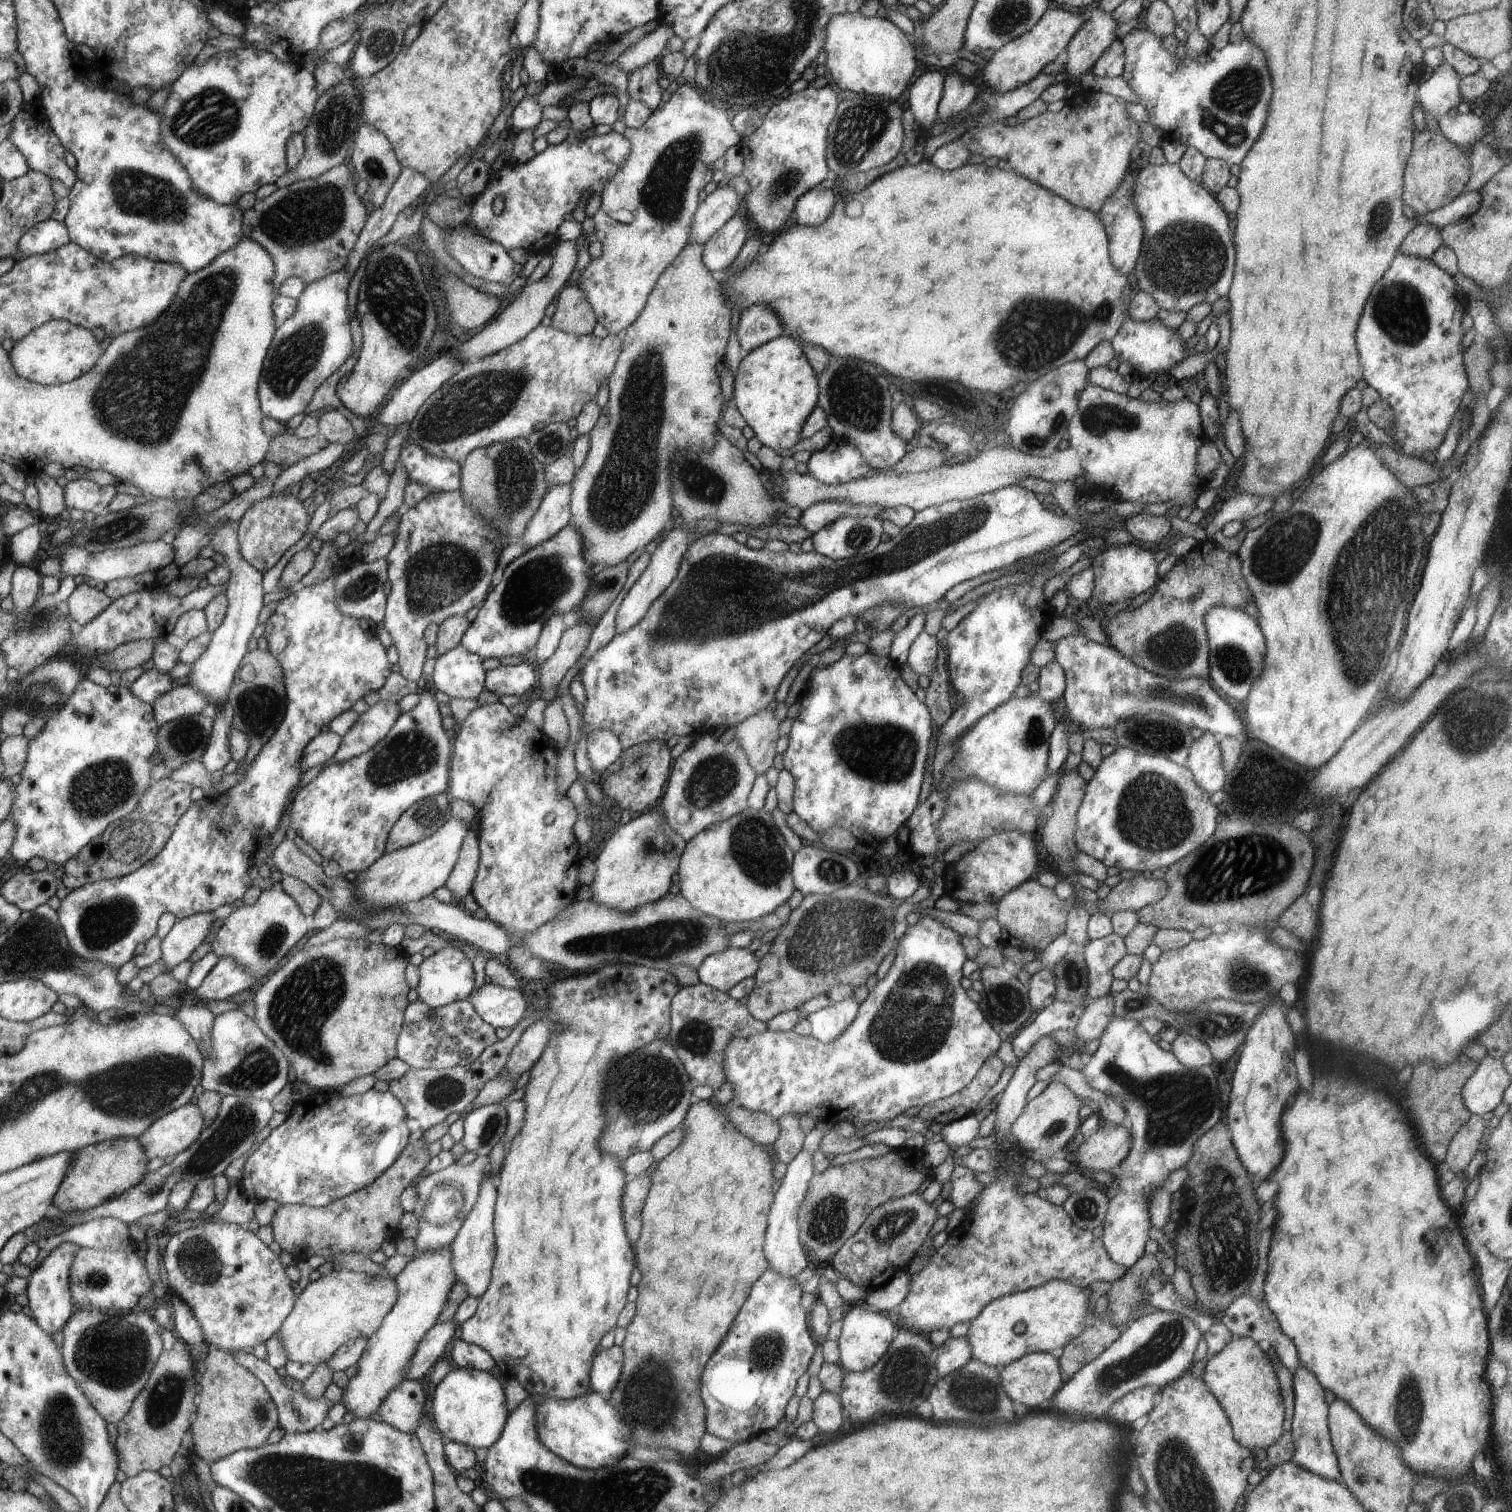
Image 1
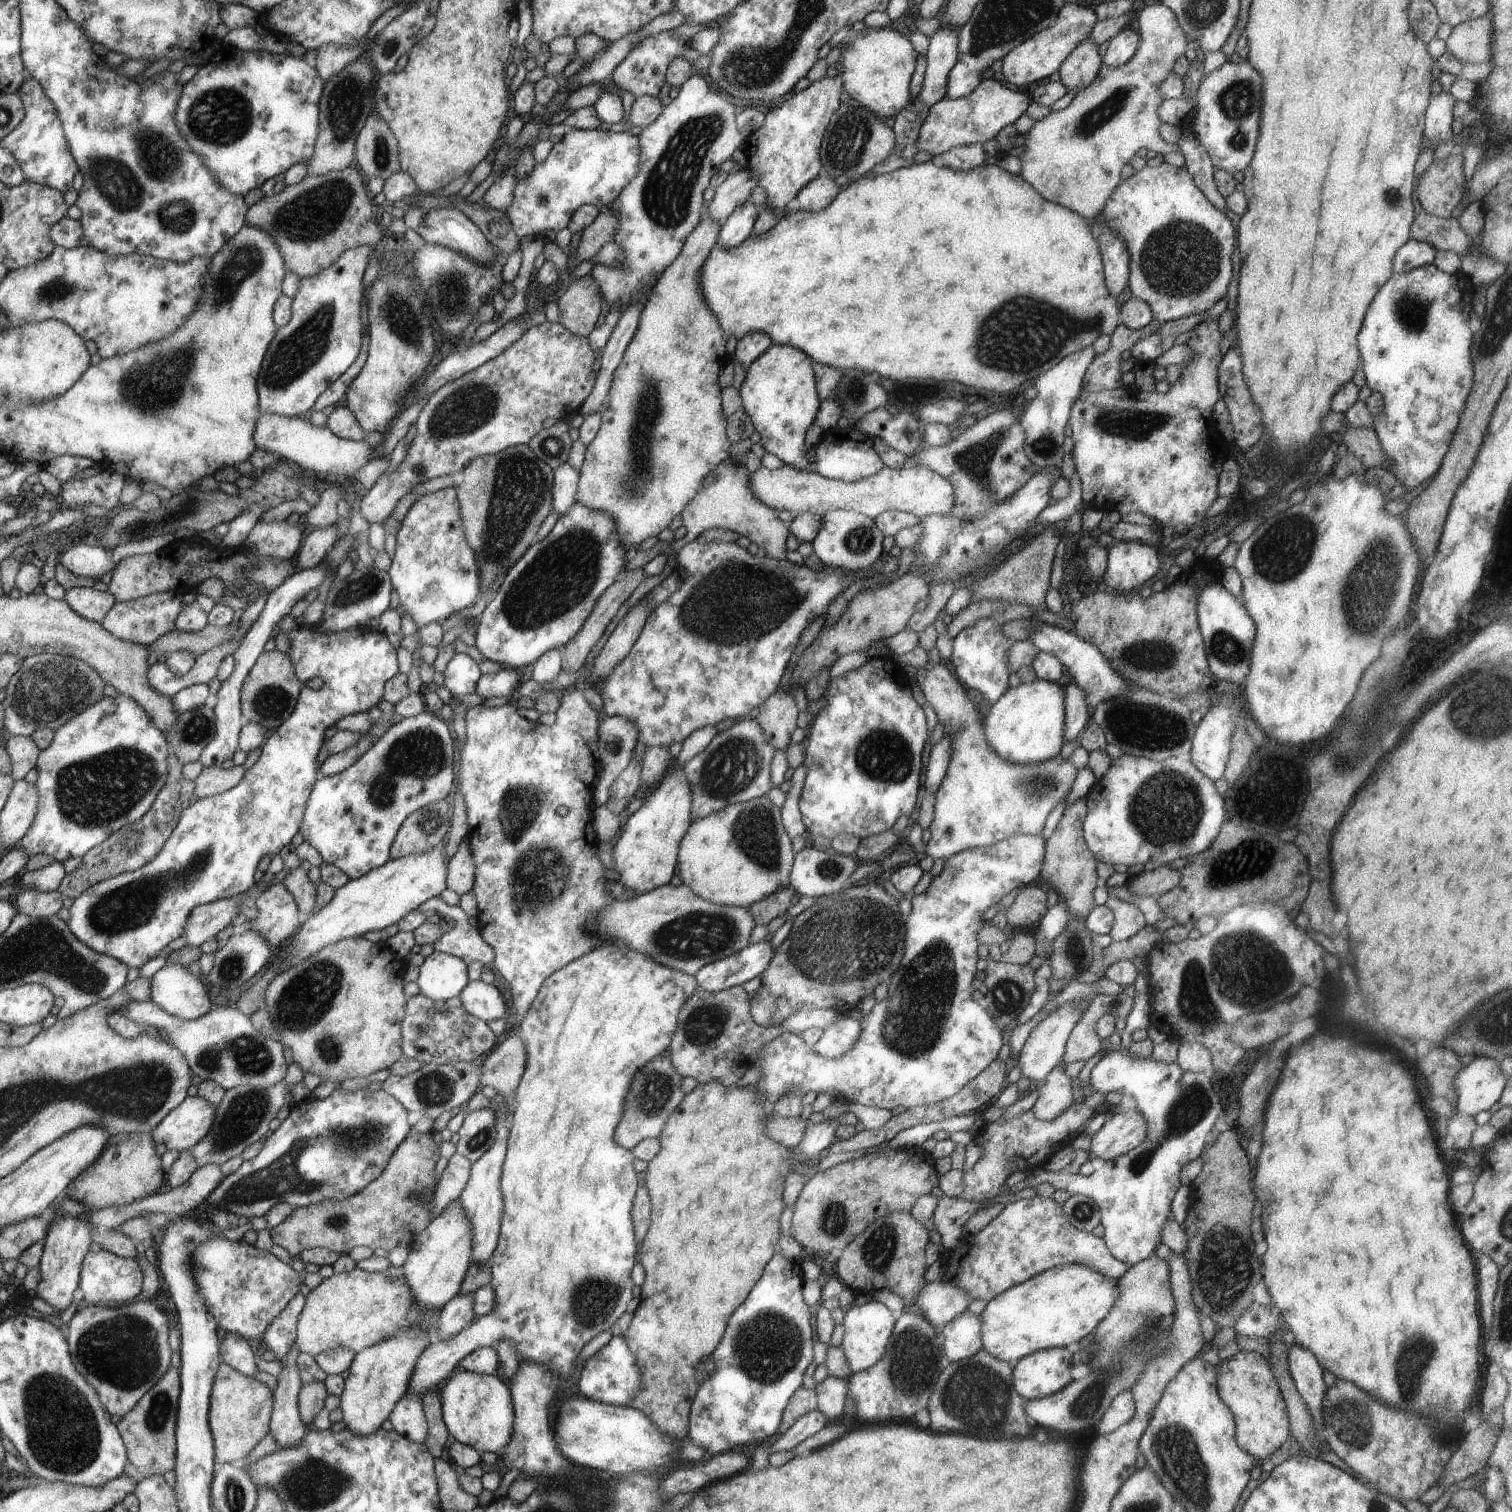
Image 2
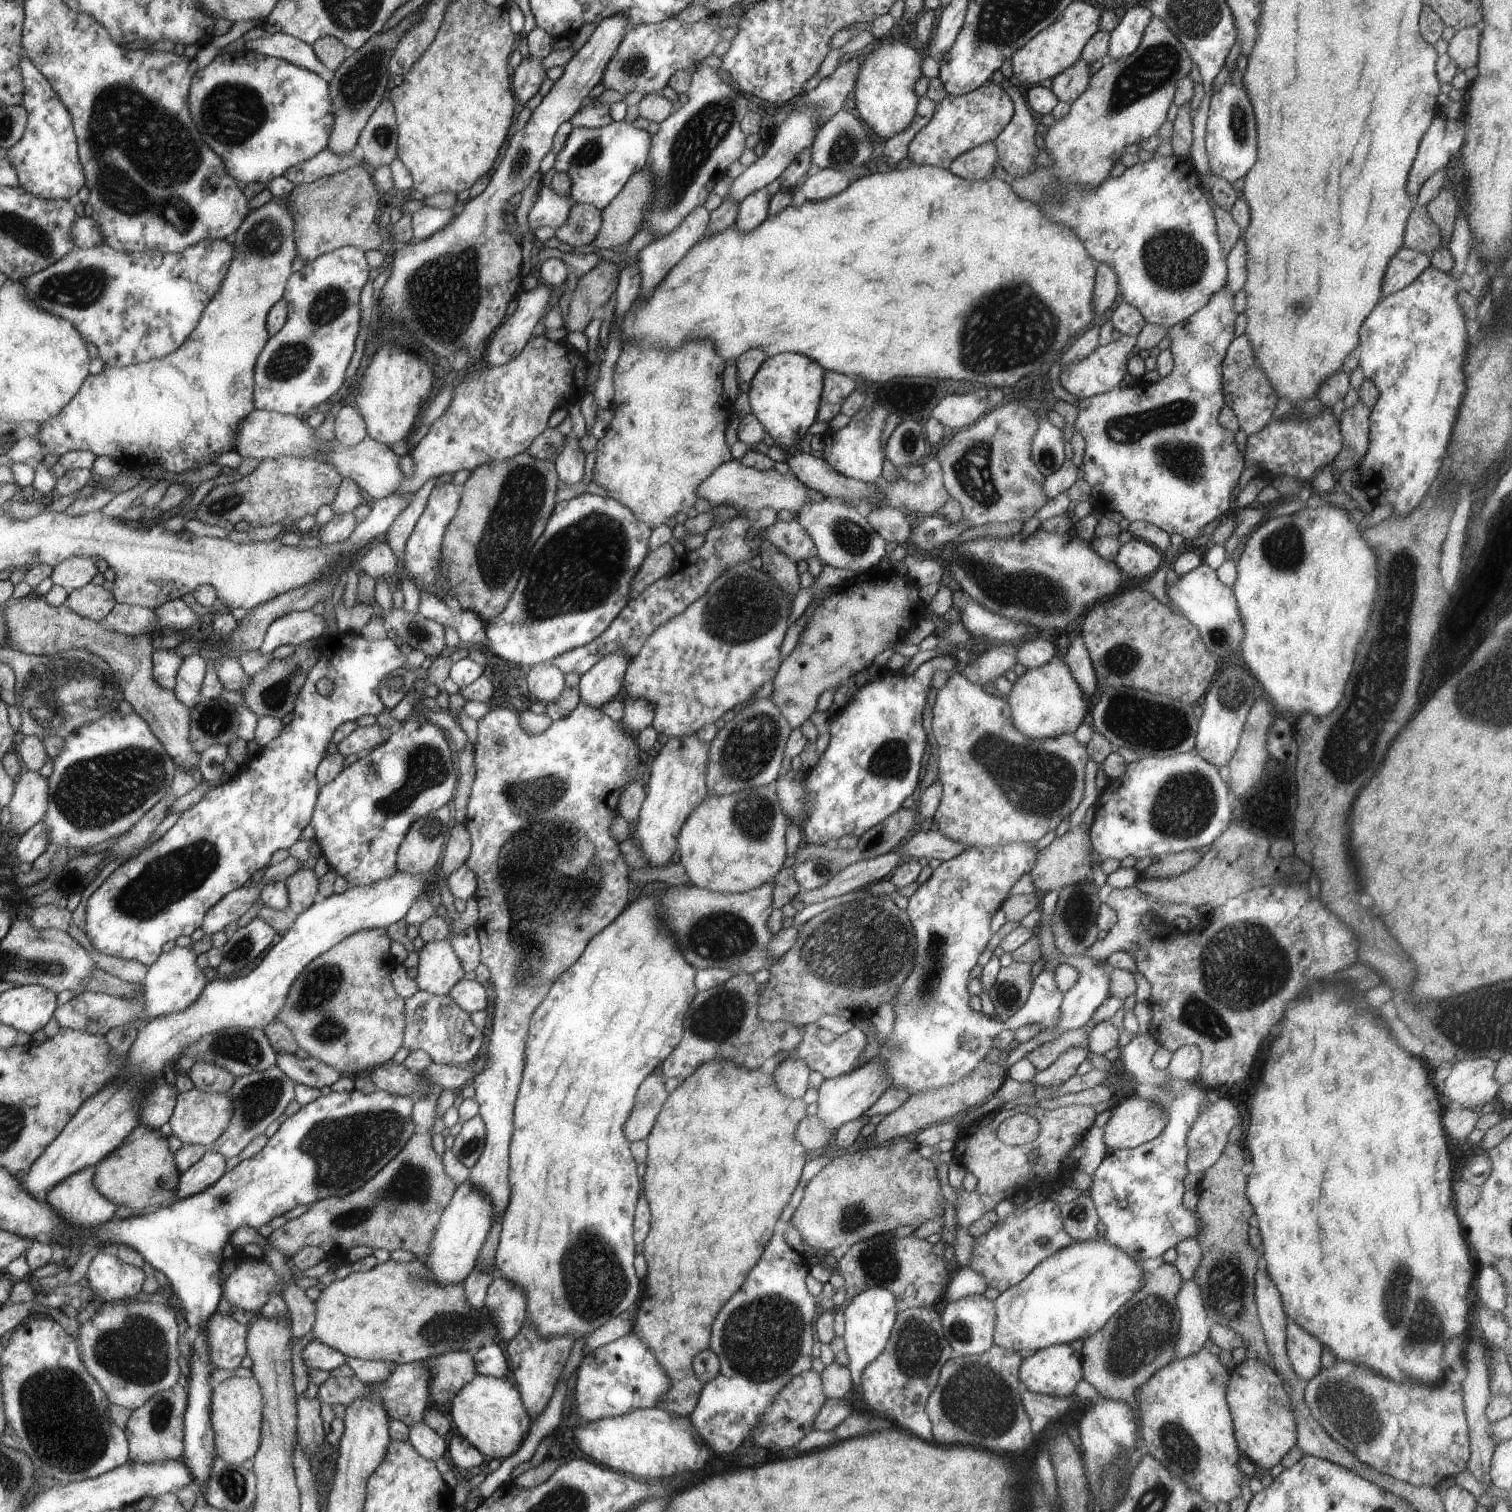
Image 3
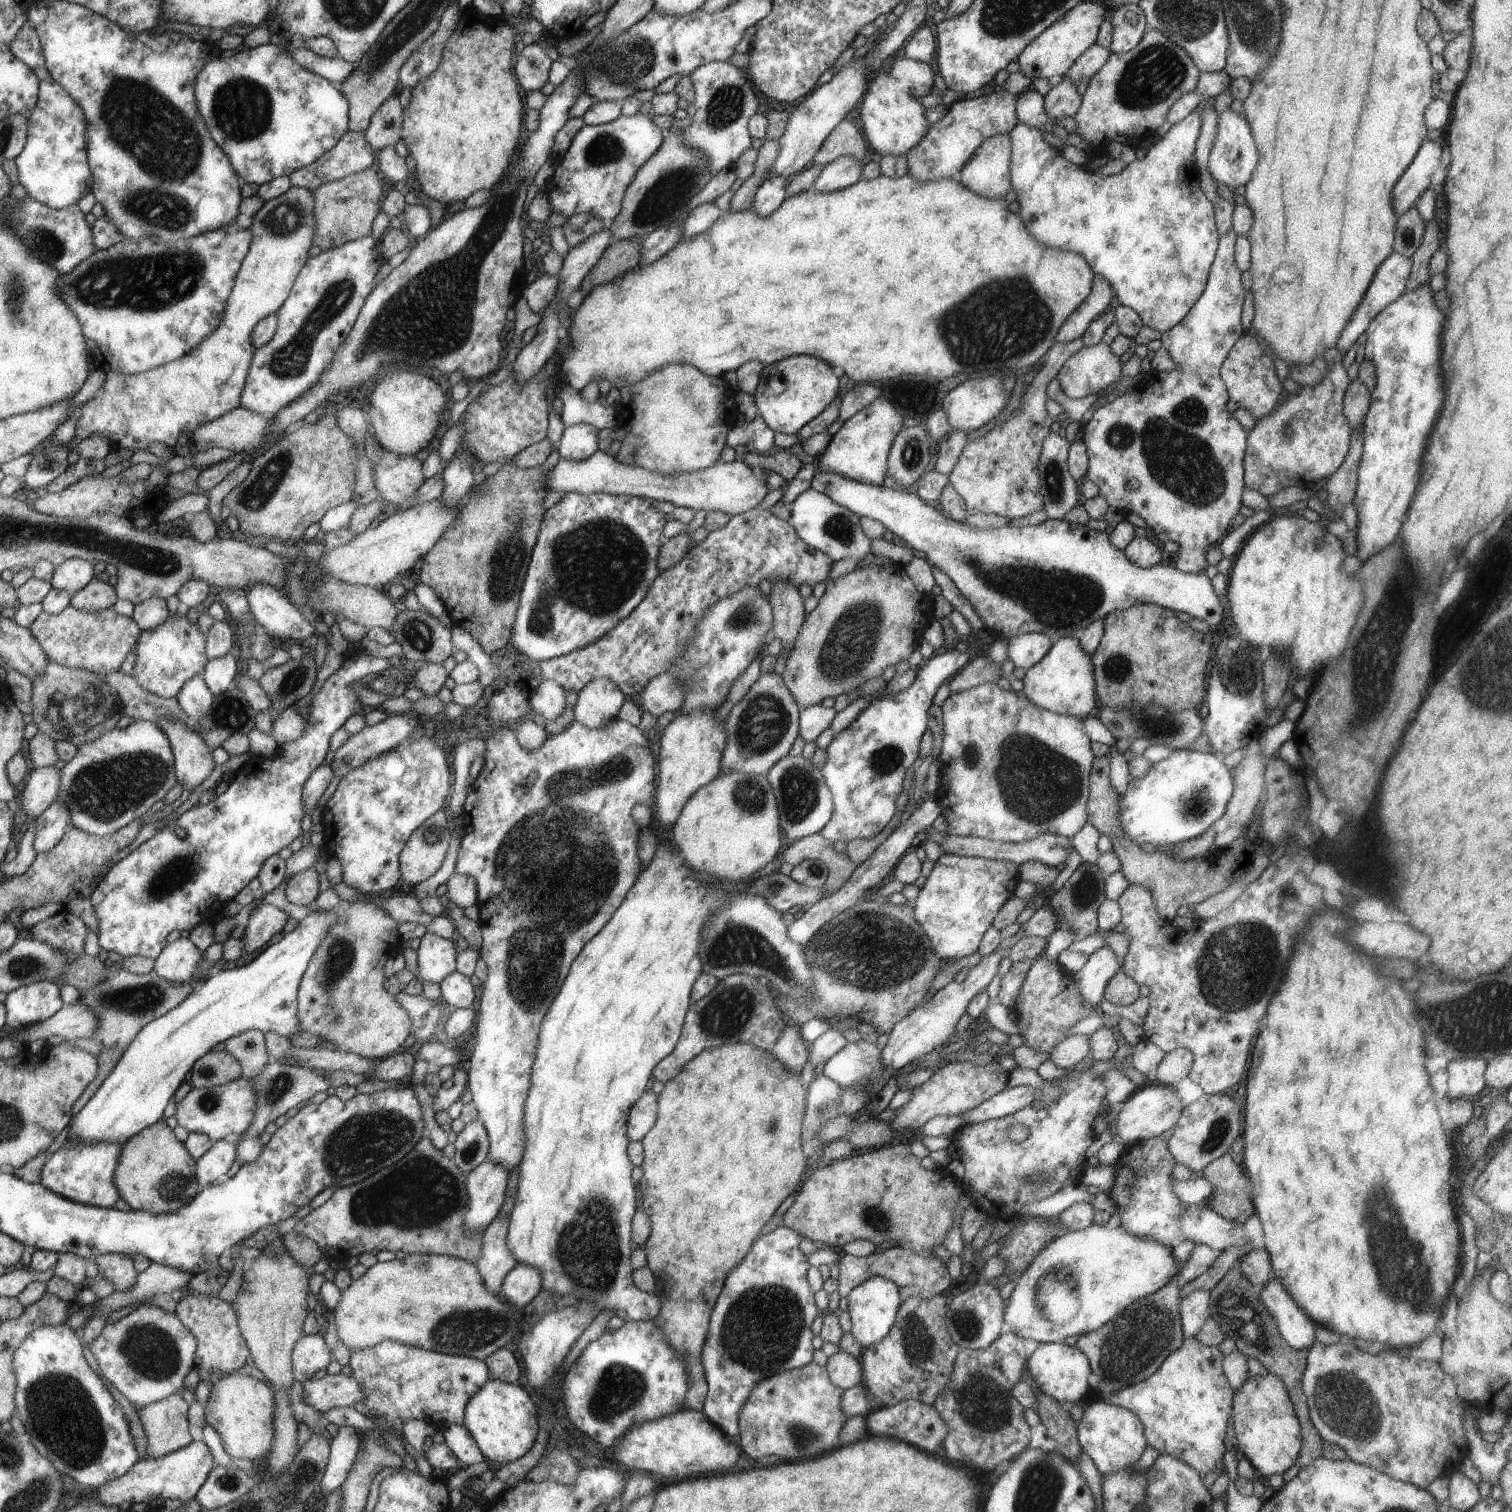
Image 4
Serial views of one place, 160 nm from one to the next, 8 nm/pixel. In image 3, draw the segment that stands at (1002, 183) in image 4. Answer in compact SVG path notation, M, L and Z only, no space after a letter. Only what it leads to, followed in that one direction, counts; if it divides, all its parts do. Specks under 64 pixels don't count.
M986 142L976 146L950 164L950 172L965 180L982 180L993 175L994 167L999 163L995 142Z

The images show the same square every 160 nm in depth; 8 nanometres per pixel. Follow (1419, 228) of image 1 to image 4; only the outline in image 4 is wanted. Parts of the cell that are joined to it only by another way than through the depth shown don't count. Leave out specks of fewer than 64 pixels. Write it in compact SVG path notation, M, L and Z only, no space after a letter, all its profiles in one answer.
M1394 251L1388 258L1381 262L1379 269L1376 274L1372 277L1372 282L1368 286L1368 290L1365 290L1364 296L1360 299L1360 304L1356 307L1356 312L1352 315L1351 321L1344 327L1336 348L1344 354L1356 345L1358 336L1362 334L1368 325L1376 318L1377 314L1380 314L1381 310L1384 310L1391 302L1398 300L1403 295L1403 290L1407 285L1409 274L1411 273L1412 261L1411 258L1405 257L1404 255L1398 254Z

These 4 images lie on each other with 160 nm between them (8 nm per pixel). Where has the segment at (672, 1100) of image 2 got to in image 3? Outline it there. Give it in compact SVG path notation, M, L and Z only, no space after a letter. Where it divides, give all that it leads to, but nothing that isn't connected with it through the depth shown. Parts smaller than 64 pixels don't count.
M656 1074L644 1082L644 1090L640 1090L640 1106L636 1106L636 1114L632 1114L632 1122L628 1122L628 1140L642 1141L647 1139L655 1129L659 1115L663 1111L662 1104L668 1096L664 1080Z

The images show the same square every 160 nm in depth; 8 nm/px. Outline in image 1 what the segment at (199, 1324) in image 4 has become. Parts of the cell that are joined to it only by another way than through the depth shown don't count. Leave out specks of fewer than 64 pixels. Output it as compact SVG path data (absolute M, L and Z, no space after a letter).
M234 1351L232 1354L236 1362L251 1370L252 1374L255 1374L256 1378L259 1378L260 1382L263 1382L264 1386L267 1387L271 1397L275 1399L276 1405L280 1407L280 1426L286 1433L307 1433L320 1428L320 1424L328 1416L329 1409L334 1405L327 1403L323 1396L319 1399L313 1399L306 1397L301 1390L296 1392L291 1390L284 1384L283 1378L278 1375L273 1366L270 1366L266 1361L260 1360L250 1351Z

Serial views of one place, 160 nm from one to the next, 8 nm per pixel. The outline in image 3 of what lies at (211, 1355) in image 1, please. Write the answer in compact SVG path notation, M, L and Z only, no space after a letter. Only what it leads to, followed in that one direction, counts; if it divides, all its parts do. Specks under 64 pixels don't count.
M231 1376L216 1384L212 1390L211 1424L216 1434L219 1456L230 1465L242 1465L252 1460L259 1451L262 1441L263 1392L258 1380Z

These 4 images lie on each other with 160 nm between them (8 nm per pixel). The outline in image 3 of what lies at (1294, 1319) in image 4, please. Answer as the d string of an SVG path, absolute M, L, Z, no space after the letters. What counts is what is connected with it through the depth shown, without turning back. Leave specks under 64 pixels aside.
M1288 1318L1286 1333L1286 1349L1290 1365L1298 1377L1304 1382L1310 1382L1322 1370L1322 1344L1318 1338L1308 1334L1290 1318Z

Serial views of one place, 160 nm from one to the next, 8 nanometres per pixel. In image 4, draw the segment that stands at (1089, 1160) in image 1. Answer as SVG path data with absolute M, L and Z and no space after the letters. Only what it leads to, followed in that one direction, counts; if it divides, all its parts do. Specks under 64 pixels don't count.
M1150 1080L1125 1099L1122 1105L1113 1112L1117 1119L1116 1138L1126 1146L1154 1139L1166 1130L1173 1130L1184 1106L1185 1104L1175 1087Z

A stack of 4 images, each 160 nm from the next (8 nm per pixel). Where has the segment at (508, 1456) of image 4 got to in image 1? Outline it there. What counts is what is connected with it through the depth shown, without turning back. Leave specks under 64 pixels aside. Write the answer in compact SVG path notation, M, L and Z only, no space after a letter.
M465 1367L452 1369L434 1388L432 1412L438 1430L446 1441L477 1448L490 1448L503 1434L508 1416L507 1400L492 1372Z

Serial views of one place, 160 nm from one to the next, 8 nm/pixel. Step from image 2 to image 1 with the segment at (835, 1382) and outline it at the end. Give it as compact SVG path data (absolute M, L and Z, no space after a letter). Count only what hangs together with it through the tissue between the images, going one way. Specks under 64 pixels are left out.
M822 1391L814 1401L812 1420L820 1431L834 1434L842 1426L842 1405L838 1394L832 1391Z

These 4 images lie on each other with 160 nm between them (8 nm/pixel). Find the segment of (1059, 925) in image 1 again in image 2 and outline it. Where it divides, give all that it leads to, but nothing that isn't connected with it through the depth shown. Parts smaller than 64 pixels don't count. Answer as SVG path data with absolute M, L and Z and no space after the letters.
M1027 885L1013 904L1006 909L1006 918L1010 926L1019 926L1022 930L1034 930L1043 918L1046 910L1047 892L1038 885Z

